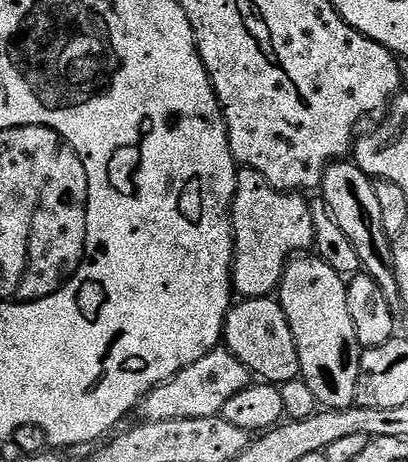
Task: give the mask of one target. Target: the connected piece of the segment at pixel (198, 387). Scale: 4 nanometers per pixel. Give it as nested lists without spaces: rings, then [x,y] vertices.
[[[219,347],[196,363],[184,367],[174,377],[169,377],[163,385],[157,385],[147,397],[143,397],[140,413],[148,421],[216,417],[232,395],[240,395],[240,391],[247,389],[251,383],[252,372],[245,363],[226,347]]]

